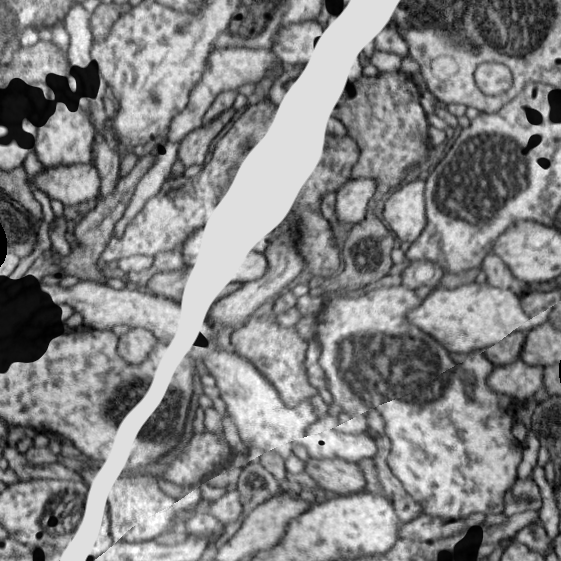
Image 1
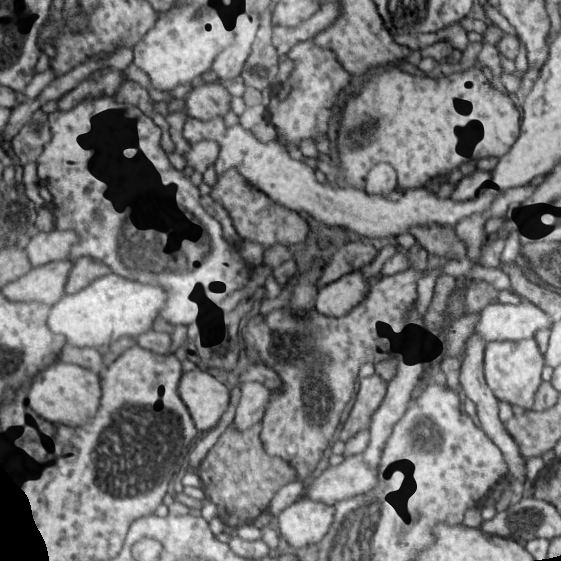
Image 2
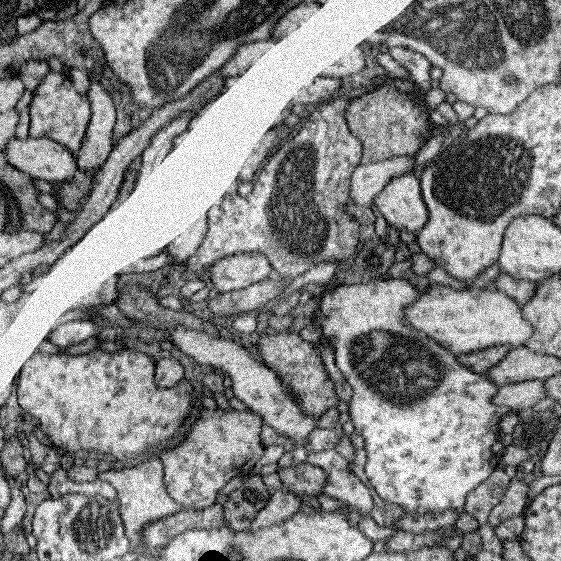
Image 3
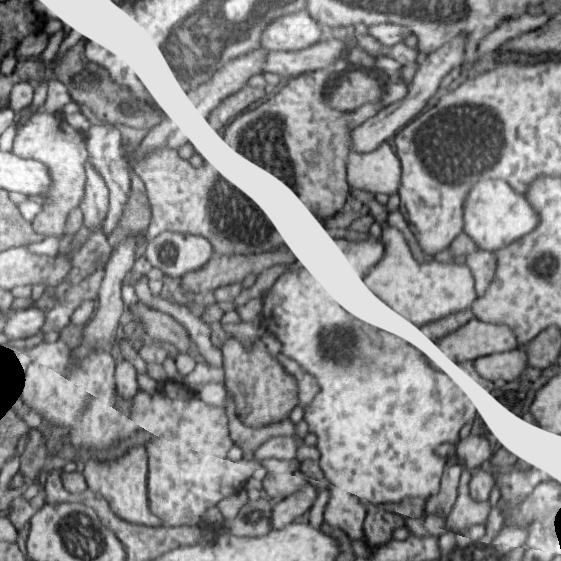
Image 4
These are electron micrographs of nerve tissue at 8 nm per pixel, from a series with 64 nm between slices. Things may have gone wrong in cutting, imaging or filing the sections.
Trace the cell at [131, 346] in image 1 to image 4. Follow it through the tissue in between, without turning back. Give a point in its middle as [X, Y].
[126, 376]

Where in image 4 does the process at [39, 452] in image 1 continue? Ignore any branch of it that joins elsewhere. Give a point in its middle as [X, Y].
[75, 483]

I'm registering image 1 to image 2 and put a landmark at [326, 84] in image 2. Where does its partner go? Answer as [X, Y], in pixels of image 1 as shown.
[175, 466]

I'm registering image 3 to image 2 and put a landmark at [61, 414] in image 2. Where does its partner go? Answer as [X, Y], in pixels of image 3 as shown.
[547, 231]

